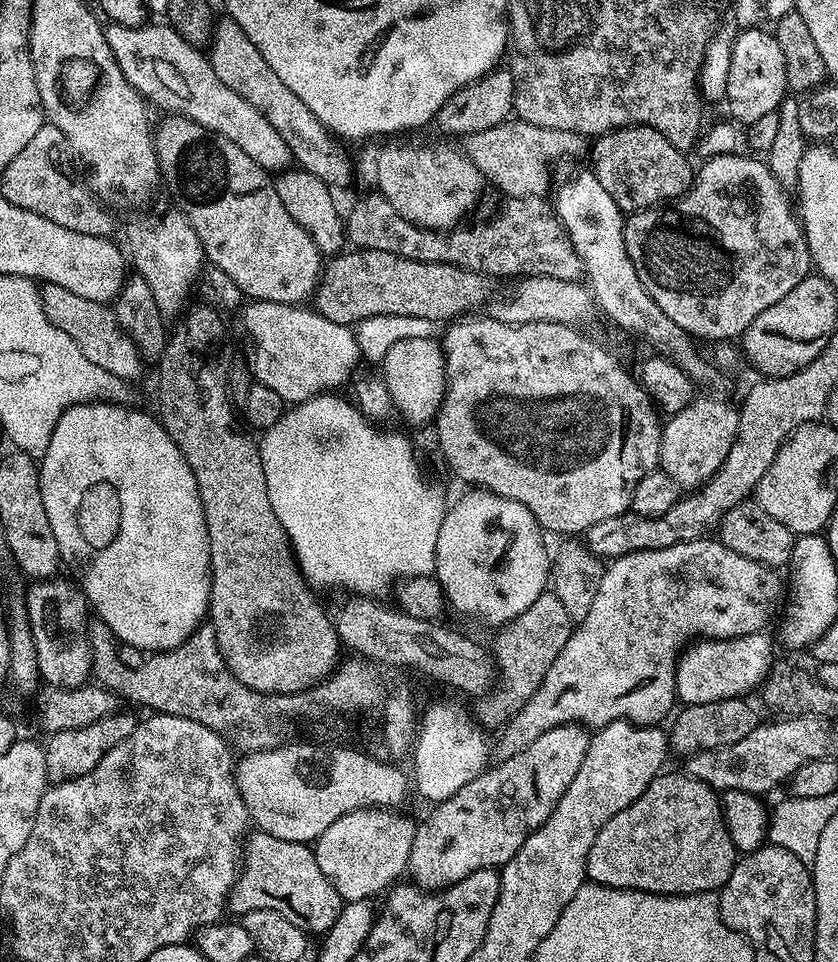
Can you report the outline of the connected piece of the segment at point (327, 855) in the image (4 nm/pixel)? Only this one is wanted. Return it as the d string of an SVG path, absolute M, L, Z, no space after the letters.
M359 808L326 826L326 830L314 842L314 851L318 870L326 874L326 878L338 890L341 901L369 900L378 892L383 893L405 875L410 858L410 850L414 846L416 824L408 821L401 813L386 808Z

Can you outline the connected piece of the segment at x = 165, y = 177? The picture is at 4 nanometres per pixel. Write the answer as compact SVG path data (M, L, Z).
M168 114L164 118L154 128L156 161L160 164L163 183L168 183L176 199L175 207L183 212L190 226L194 226L207 263L226 270L249 301L303 305L307 301L304 299L315 293L322 271L322 253L308 231L286 214L286 206L282 206L282 198L278 198L275 179L228 138L209 132L188 117Z

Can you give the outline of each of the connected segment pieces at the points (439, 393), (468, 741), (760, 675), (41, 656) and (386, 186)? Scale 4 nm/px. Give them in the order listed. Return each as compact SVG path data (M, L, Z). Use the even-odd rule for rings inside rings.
M435 337L408 338L400 340L392 345L386 352L385 358L380 363L380 372L384 384L390 390L392 405L395 411L410 424L420 426L435 419L440 411L441 402L444 400L444 393L447 392L447 372L445 370L445 356L441 341Z
M440 700L429 706L425 716L423 713L410 761L412 760L415 791L417 788L431 802L450 799L455 792L462 790L462 786L466 786L466 782L480 776L489 767L489 733L481 727L477 717L469 709L468 712L456 704Z
M764 632L735 636L729 640L700 638L681 651L676 662L676 698L681 705L718 702L726 698L747 697L761 687L774 657L772 640Z
M37 579L27 585L24 594L30 630L34 636L34 650L38 650L38 670L45 685L82 687L89 683L93 675L91 648L87 638L90 605L71 579L58 579Z
M400 140L397 144L388 144L376 156L376 184L381 196L386 198L386 202L390 202L390 206L394 206L394 210L402 217L406 218L411 224L418 224L421 228L435 228L437 230L451 230L461 223L460 220L467 212L472 212L476 208L476 203L480 200L480 195L484 192L486 179L480 172L479 166L476 165L470 157L466 156L459 147L451 148L448 144L411 144L408 140Z

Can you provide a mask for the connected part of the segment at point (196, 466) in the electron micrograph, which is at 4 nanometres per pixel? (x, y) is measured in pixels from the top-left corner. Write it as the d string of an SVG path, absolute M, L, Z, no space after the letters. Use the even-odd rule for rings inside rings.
M192 302L184 309L179 319L175 321L175 324L177 323L176 329L171 329L168 342L164 346L164 353L162 353L158 361L158 367L160 367L160 400L164 403L160 408L160 412L158 411L158 416L163 421L164 429L168 432L170 439L178 446L178 450L182 450L182 454L186 458L190 470L194 470L194 478L198 482L198 494L202 498L204 517L208 527L208 549L210 550L210 562L212 563L212 593L208 599L208 606L210 609L210 623L212 629L216 631L216 647L220 649L228 669L247 688L253 688L256 692L265 694L301 694L300 692L304 690L306 692L315 688L317 684L327 680L331 672L336 671L342 659L342 653L340 653L342 641L336 632L336 626L330 612L328 616L327 610L316 601L315 594L311 592L313 589L310 587L305 573L294 555L294 549L288 539L286 530L270 506L270 498L266 490L266 474L262 466L262 458L260 457L257 441L255 439L252 441L247 436L247 434L249 435L247 431L244 431L244 433L236 429L236 420L232 417L234 405L231 400L231 394L228 392L230 364L229 361L224 361L224 351L228 348L228 336L224 333L224 320L219 314L221 315L215 303L196 304L196 302Z

